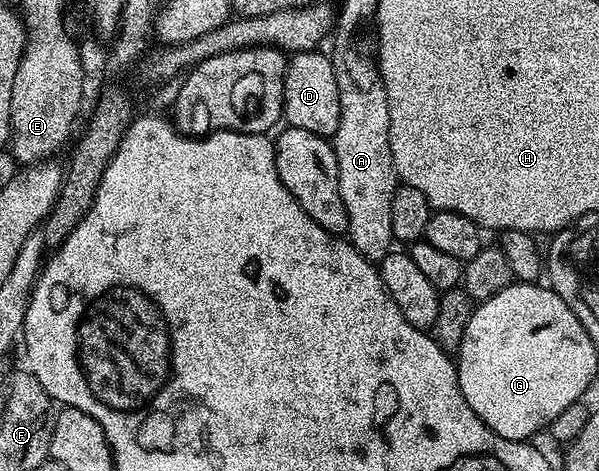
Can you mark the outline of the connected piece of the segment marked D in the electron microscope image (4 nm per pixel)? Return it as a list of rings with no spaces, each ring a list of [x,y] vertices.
[[[323,50],[301,51],[288,59],[288,72],[284,74],[283,122],[290,127],[306,129],[315,135],[331,137],[338,129],[338,81],[334,77],[332,60]]]

